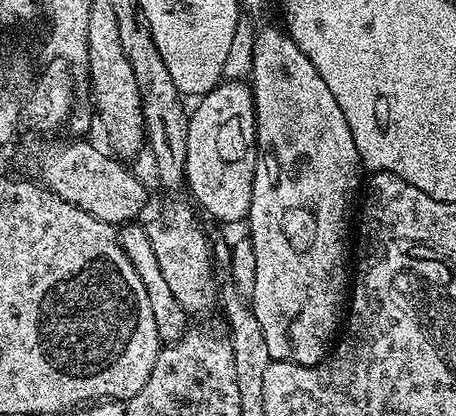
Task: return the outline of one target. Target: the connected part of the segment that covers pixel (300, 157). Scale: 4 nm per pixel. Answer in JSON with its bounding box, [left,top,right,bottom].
[246,25,362,365]

